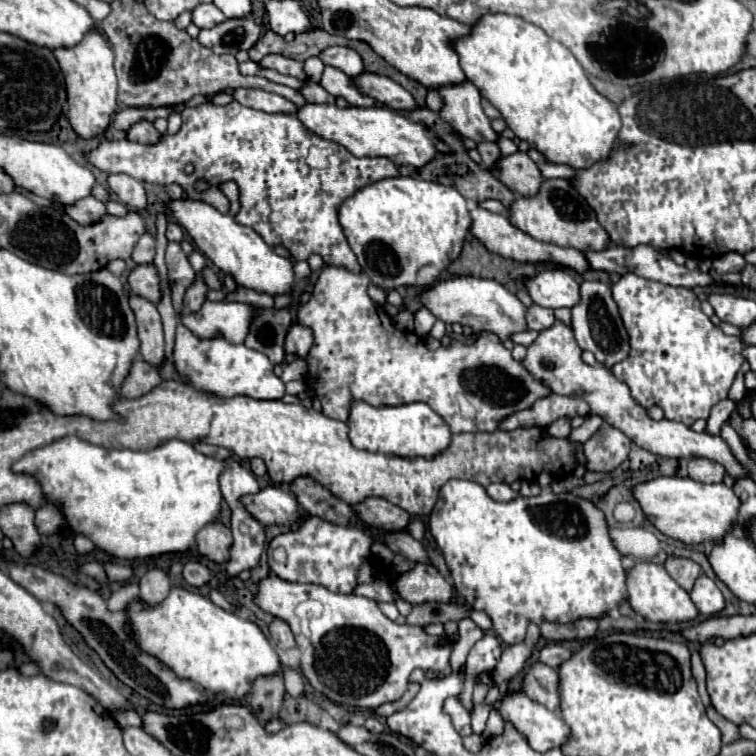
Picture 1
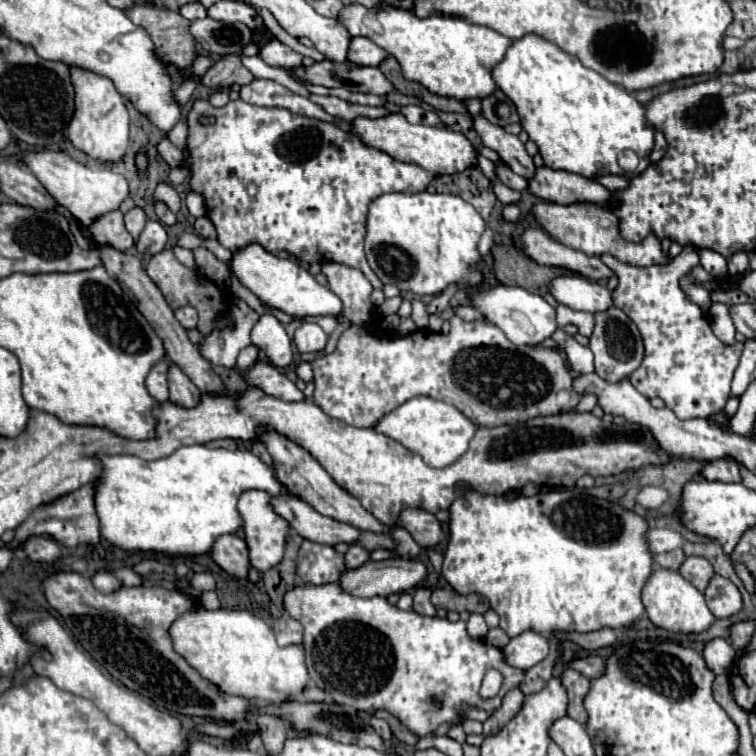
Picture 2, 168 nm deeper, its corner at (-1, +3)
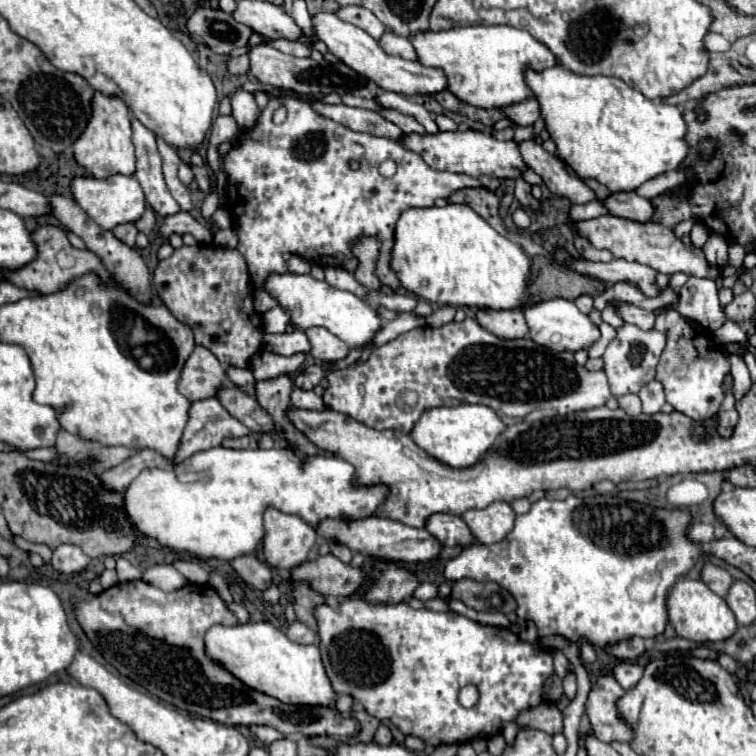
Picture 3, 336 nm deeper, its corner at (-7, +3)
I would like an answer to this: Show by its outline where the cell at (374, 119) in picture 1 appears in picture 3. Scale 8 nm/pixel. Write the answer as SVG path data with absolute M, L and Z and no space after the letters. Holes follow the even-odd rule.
M439 131L439 133L403 133L401 145L419 153L423 161L437 171L451 171L451 173L463 173L469 177L521 177L521 173L527 169L527 165L521 159L521 153L517 149L515 141L497 141L487 133L481 131Z

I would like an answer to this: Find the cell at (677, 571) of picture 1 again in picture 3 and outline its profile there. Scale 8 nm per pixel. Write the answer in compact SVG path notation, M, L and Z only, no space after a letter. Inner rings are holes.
M705 563L703 569L701 569L701 581L703 581L713 593L717 593L719 597L725 597L729 585L733 583L733 577L731 577L725 569L721 569L721 567L713 565L713 563Z

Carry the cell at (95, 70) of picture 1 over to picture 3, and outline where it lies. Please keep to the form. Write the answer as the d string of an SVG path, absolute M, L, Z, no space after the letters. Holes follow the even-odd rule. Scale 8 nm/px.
M95 93L91 101L91 119L83 131L83 135L73 143L75 159L81 167L85 167L93 177L103 179L115 173L133 175L135 173L135 151L131 143L131 113L129 107L119 97L109 97L103 93Z

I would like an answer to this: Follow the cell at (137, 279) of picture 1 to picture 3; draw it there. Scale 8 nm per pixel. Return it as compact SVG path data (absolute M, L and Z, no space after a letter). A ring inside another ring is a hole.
M203 245L175 249L167 259L161 259L155 273L153 285L163 305L195 333L195 343L205 345L219 359L219 363L247 367L249 359L261 349L261 317L255 313L253 319L253 297L249 289L249 271L245 259L237 249L217 249Z

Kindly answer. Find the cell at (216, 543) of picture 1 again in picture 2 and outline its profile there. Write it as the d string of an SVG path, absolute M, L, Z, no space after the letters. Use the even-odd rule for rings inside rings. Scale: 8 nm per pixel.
M221 535L213 545L211 557L223 571L237 579L245 579L251 569L247 543L239 535Z

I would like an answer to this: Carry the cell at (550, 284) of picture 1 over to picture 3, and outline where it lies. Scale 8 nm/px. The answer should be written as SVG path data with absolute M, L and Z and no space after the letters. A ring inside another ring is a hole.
M611 303L615 305L619 317L625 321L625 323L633 323L641 329L653 329L653 323L655 323L655 315L641 309L641 307L635 307L631 303Z

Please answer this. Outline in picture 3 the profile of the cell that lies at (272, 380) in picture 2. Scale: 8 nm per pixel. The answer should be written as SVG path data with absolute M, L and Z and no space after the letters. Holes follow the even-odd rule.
M293 387L291 403L293 407L299 407L299 409L317 409L317 411L325 409L323 399L319 395L315 395L313 391L299 391L299 387Z

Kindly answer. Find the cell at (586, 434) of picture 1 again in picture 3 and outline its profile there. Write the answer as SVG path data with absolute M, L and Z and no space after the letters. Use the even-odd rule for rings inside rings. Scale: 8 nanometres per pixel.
M651 381L639 389L639 399L643 403L643 413L657 413L665 403L663 385L659 381Z

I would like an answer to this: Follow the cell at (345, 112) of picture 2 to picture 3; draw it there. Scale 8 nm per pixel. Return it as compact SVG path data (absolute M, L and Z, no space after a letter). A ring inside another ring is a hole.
M381 109L381 111L377 111L377 113L383 115L387 121L395 123L403 133L411 133L411 131L415 131L415 133L425 133L423 125L419 125L411 115L403 115L403 113L395 111L395 109Z

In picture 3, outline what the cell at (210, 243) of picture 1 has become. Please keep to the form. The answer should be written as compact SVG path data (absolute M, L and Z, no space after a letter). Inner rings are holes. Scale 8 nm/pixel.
M291 271L285 273L271 273L265 279L265 291L289 313L291 323L299 329L309 327L325 327L339 339L343 339L349 347L359 347L375 337L381 327L381 319L363 299L349 291L341 291L331 287L325 281L317 281L311 275L297 275Z

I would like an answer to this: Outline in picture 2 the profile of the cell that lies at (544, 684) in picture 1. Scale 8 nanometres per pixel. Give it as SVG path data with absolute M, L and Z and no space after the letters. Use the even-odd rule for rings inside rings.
M565 669L561 679L569 691L569 717L577 719L581 725L587 725L587 711L583 707L583 699L589 693L591 679L575 669Z

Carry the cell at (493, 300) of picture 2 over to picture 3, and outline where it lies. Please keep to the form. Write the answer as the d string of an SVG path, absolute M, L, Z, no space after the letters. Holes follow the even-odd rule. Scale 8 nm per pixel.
M549 299L549 301L541 301L535 305L527 305L525 307L525 321L529 327L529 339L543 345L543 347L551 347L553 351L579 351L579 349L587 349L589 345L593 345L599 339L599 329L591 325L589 315L583 315L573 301L567 299Z

